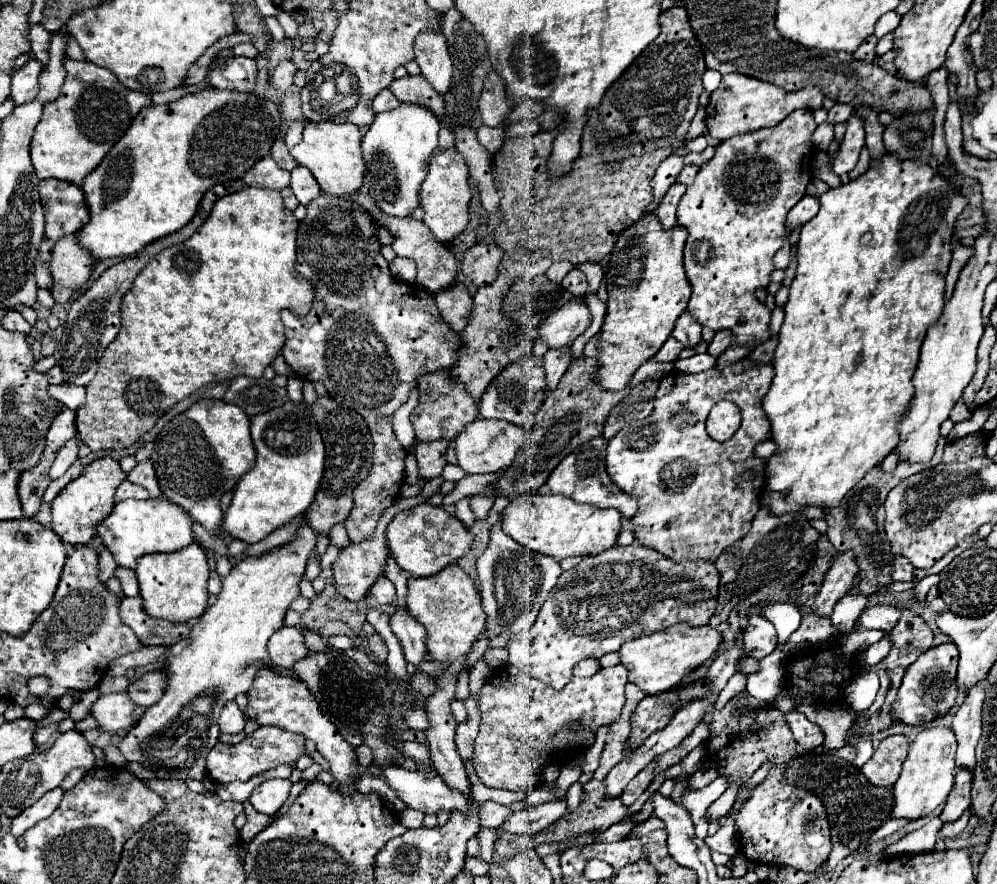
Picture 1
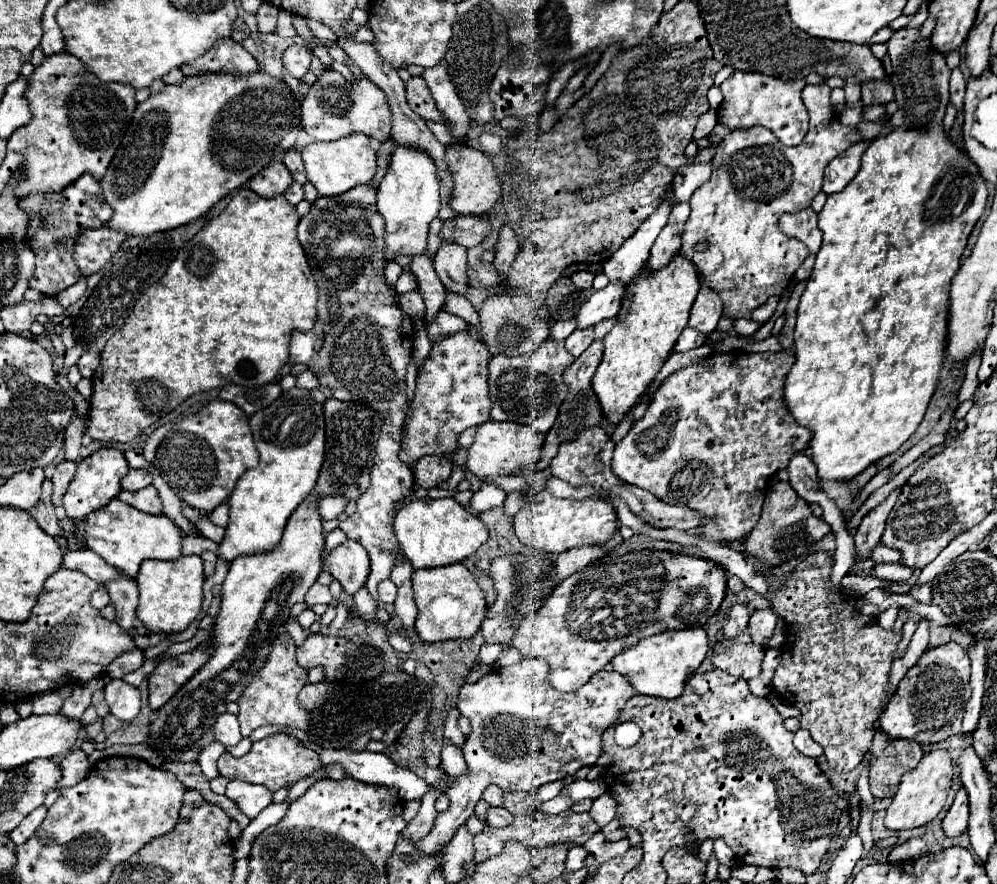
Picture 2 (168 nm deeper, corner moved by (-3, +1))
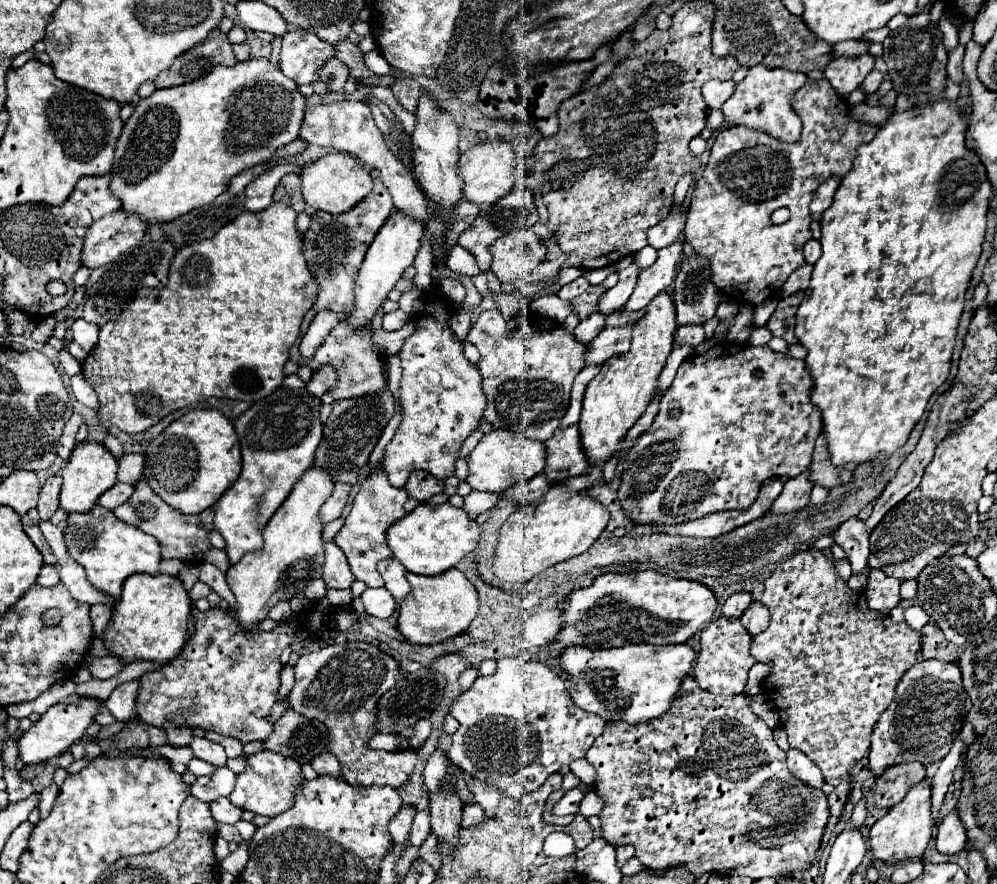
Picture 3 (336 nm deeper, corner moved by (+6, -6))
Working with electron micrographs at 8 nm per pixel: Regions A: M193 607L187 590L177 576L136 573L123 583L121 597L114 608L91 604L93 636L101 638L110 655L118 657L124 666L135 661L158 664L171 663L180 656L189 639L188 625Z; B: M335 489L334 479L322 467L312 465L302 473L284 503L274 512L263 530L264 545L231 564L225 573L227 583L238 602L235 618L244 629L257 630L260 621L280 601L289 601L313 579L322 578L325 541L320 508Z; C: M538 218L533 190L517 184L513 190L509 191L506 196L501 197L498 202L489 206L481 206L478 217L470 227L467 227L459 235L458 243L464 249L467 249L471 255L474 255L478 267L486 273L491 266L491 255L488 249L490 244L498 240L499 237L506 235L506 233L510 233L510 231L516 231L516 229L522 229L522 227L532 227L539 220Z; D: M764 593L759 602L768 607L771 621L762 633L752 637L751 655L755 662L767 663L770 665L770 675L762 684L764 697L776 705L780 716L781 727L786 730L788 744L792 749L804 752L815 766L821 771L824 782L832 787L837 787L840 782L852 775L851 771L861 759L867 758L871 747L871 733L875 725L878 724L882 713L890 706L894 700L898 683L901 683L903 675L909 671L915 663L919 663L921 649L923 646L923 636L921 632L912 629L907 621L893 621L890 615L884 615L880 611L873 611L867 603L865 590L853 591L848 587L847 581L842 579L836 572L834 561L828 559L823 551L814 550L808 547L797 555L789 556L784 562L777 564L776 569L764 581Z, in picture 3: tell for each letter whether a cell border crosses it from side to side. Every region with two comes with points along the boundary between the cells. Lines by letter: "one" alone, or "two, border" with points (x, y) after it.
A: two, border (113, 608), (107, 623), (101, 637)
B: one
C: one
D: one

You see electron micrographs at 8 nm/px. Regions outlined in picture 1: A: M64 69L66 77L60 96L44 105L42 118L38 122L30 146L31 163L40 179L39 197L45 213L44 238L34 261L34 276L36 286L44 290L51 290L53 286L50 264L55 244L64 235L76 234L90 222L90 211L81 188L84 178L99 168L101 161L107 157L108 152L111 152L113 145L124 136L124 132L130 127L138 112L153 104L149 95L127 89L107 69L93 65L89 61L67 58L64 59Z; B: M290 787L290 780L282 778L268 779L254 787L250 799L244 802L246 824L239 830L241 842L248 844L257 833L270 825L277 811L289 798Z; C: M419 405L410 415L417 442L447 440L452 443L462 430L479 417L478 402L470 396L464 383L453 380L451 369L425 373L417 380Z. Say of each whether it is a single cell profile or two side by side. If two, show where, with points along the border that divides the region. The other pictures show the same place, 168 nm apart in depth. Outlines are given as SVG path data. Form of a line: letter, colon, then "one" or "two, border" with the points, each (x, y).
A: two, border (40, 180), (53, 177), (69, 180), (80, 186)
B: two, border (249, 800), (249, 803), (256, 810), (273, 817)
C: one

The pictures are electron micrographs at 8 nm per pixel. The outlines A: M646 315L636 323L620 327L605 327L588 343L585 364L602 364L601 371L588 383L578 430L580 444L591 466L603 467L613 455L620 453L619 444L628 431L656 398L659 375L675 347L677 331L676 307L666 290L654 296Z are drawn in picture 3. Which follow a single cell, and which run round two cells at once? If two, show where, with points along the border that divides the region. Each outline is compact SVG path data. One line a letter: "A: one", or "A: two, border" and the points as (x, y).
A: two, border (635, 323), (630, 331), (628, 350), (611, 355), (602, 364)

